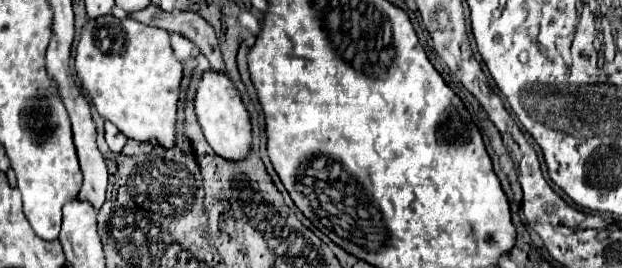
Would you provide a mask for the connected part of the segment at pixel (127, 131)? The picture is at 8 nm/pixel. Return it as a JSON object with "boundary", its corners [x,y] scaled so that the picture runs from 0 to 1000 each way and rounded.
{"boundary":[[[211,63],[140,78],[124,168],[121,257],[156,422],[198,489],[204,519],[249,526],[262,556],[281,549],[294,243],[275,183],[268,116],[230,93]]]}

